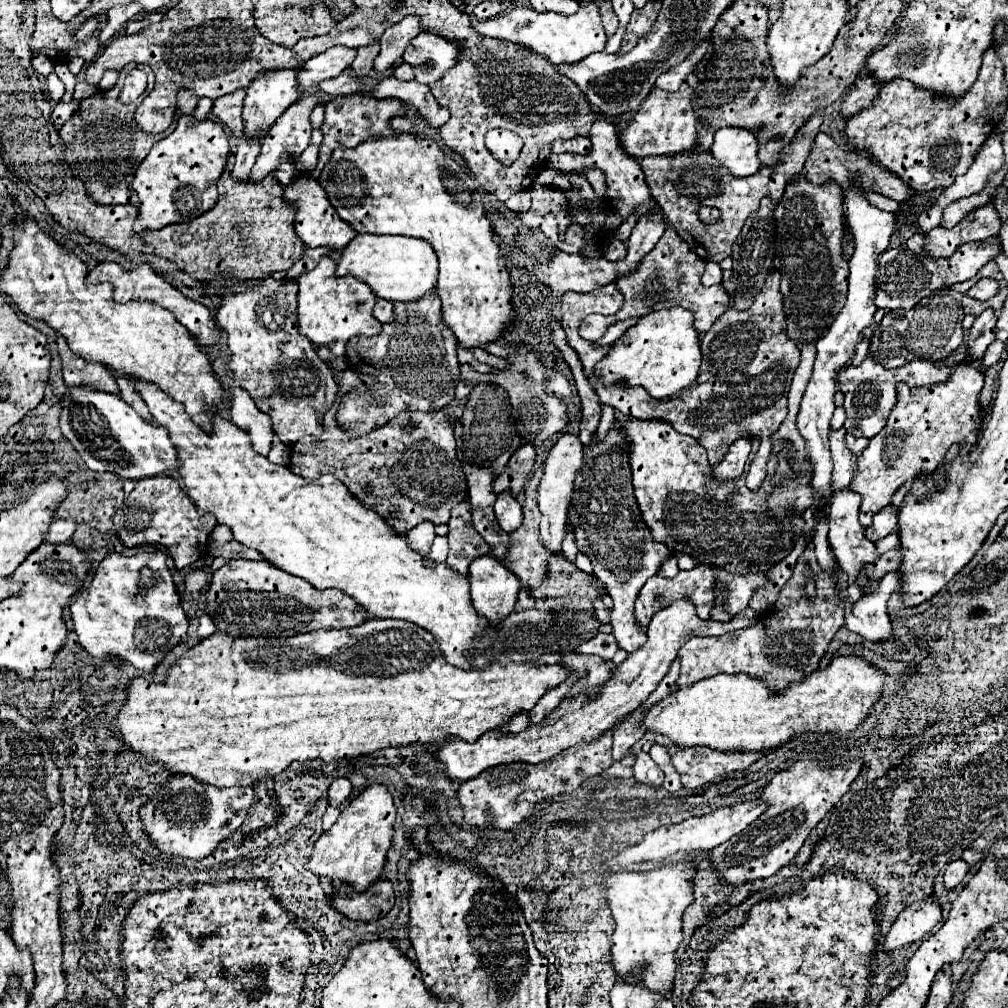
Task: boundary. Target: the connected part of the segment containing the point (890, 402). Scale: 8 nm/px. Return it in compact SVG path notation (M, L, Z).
M868 355L860 365L848 365L838 373L838 387L844 393L844 409L846 409L844 429L856 437L866 437L866 439L878 435L884 429L886 419L896 405L894 371L884 369Z

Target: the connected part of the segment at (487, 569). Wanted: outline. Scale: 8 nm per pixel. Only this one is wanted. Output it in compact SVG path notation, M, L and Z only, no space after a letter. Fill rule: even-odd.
M486 555L470 563L470 593L472 605L490 625L506 619L518 599L520 581L496 557Z

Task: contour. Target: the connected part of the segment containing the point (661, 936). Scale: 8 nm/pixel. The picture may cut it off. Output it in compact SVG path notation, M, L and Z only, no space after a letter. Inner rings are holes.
M688 859L662 865L652 871L606 871L602 879L616 929L612 935L612 963L616 975L634 983L634 973L642 971L642 985L652 991L668 993L674 981L674 953L682 941L682 913L694 901L694 875L698 863ZM640 965L646 965L640 969Z

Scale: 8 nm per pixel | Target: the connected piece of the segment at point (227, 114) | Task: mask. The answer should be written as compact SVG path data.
M234 91L230 95L224 95L222 99L214 101L212 107L212 115L216 119L220 119L222 125L226 125L234 137L242 137L244 135L244 121L242 121L242 103L244 103L246 91Z

